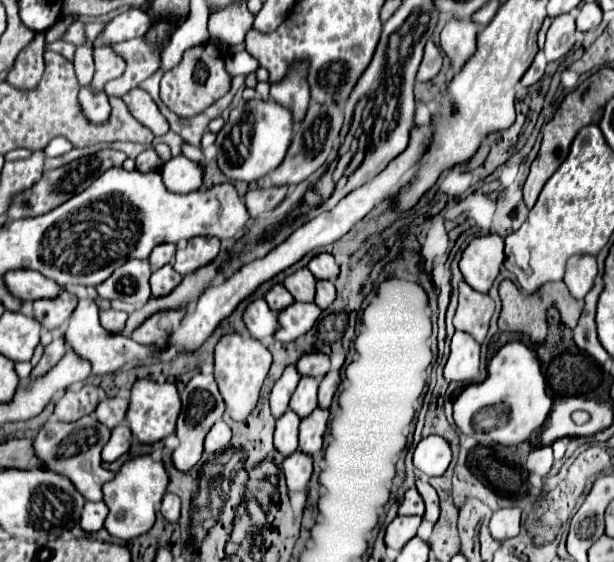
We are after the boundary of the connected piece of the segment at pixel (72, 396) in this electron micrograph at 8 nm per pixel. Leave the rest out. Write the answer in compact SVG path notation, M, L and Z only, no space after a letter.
M83 384L69 388L55 404L53 416L59 422L75 422L95 410L95 406L105 400L105 392L95 384Z

